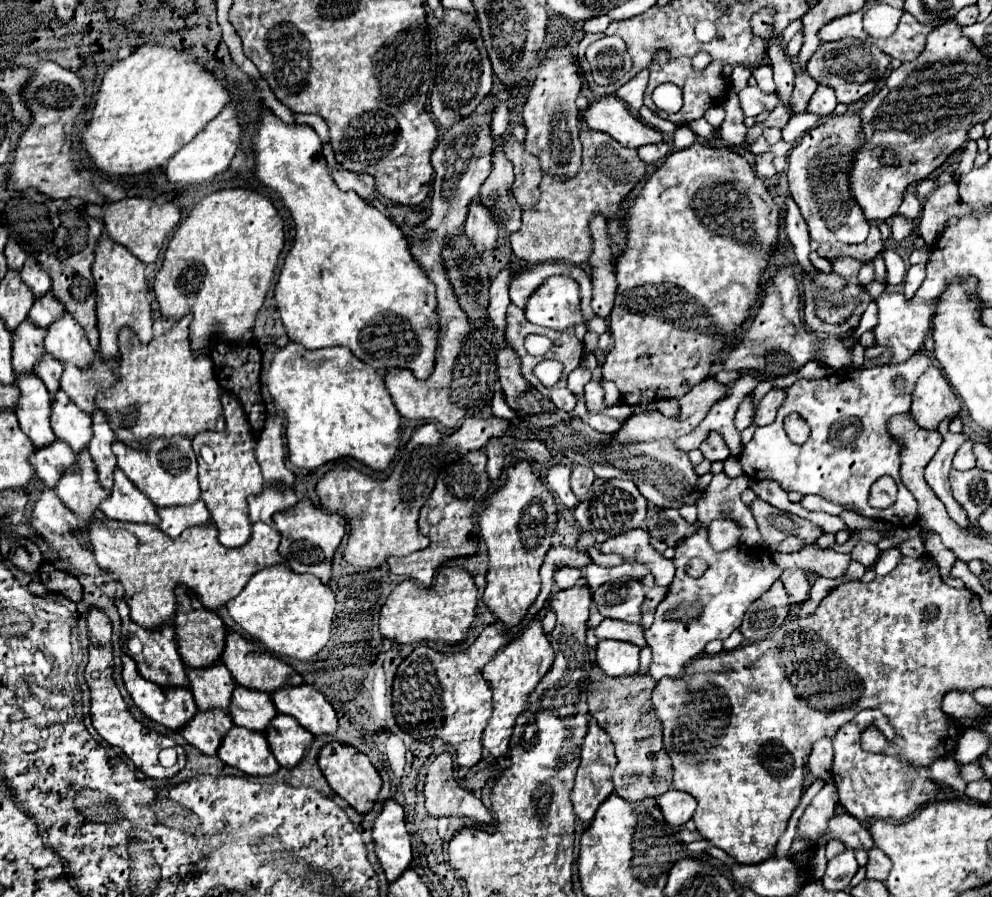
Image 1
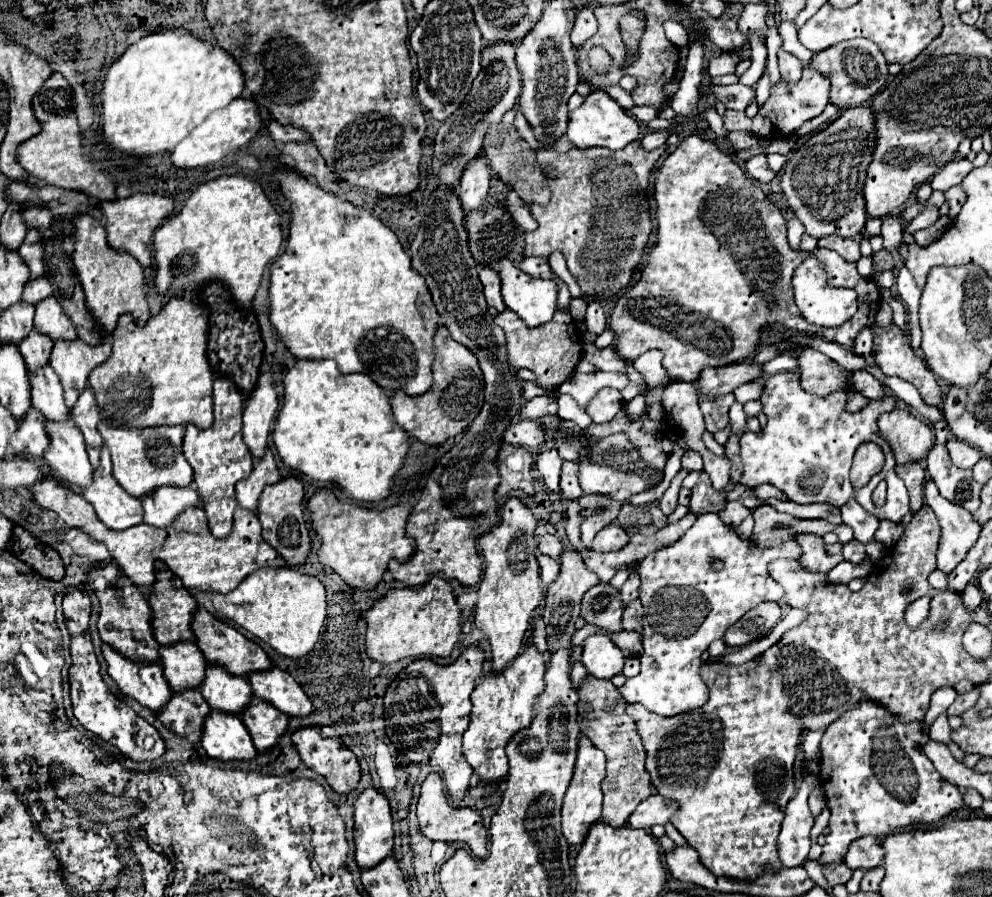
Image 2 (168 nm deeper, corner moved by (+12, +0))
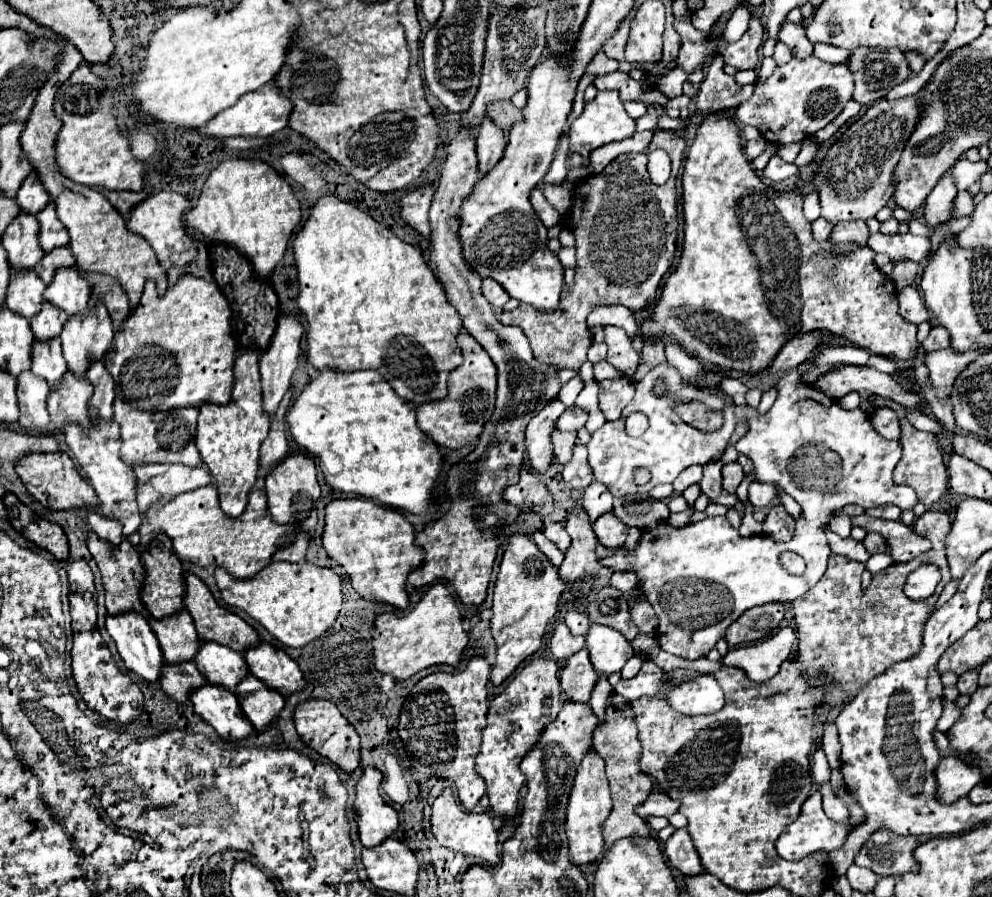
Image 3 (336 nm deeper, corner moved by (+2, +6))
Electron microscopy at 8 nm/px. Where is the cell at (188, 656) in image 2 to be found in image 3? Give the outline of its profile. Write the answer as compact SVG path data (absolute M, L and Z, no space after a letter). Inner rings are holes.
M182 610L178 618L166 618L166 622L154 622L154 618L150 618L150 626L160 642L162 656L168 664L188 662L196 656L200 640L188 610Z

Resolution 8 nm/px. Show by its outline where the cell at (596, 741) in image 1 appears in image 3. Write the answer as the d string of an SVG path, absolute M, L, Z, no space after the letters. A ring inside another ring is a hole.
M590 750L582 760L580 768L576 770L576 778L566 808L566 836L568 836L570 862L574 866L592 864L602 858L602 848L604 848L602 822L608 818L610 810L612 810L612 796L610 796L608 778L604 774L604 760L594 750Z

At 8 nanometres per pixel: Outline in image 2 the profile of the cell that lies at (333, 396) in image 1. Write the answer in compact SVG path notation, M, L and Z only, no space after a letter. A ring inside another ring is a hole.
M294 360L294 366L286 368L284 370L284 398L282 398L282 408L276 416L276 426L274 426L274 446L278 450L278 456L282 458L282 462L300 472L300 474L306 474L308 478L314 478L314 480L322 480L322 482L336 482L344 492L346 496L354 498L354 500L364 500L364 502L378 502L382 498L386 498L390 494L390 488L392 488L392 478L396 474L396 470L402 466L402 460L408 452L408 434L396 424L394 416L392 416L392 408L390 408L390 400L388 400L388 394L384 388L380 388L370 376L364 376L364 374L342 374L336 366L334 360Z

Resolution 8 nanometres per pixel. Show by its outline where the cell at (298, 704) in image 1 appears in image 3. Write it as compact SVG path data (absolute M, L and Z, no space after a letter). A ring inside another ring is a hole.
M260 640L258 646L244 650L244 658L246 658L246 664L250 666L250 672L256 678L260 678L272 690L284 696L296 690L302 690L306 686L298 664L284 650L264 640Z

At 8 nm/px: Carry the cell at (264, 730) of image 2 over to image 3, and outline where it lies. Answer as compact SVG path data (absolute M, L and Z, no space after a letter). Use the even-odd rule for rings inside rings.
M252 674L246 678L246 682L242 682L242 686L238 686L234 694L238 696L244 714L256 730L266 730L284 708L284 696L276 690L270 690L270 686L264 682L258 682L258 678Z

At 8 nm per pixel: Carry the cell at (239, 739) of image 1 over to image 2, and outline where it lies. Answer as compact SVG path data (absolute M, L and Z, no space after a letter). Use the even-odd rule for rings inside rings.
M212 710L204 722L204 734L200 740L206 754L214 760L254 760L258 756L248 730L238 716L224 716L224 712Z

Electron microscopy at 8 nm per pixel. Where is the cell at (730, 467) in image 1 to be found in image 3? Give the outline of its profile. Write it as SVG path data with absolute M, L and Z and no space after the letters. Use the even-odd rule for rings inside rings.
M734 462L734 464L724 464L724 466L722 466L722 478L724 478L722 488L724 488L728 494L736 494L736 488L738 488L738 484L740 484L742 478L744 478L742 466L740 466L738 462Z

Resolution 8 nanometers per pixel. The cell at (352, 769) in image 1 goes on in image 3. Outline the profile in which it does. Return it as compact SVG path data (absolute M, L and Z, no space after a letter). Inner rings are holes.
M314 698L314 700L306 700L306 702L298 704L294 710L294 724L296 724L296 730L302 736L302 740L310 748L314 748L318 754L322 754L324 758L334 762L340 770L352 772L358 768L358 764L360 764L360 736L356 734L354 726L340 714L340 710L336 708L336 704L332 700Z

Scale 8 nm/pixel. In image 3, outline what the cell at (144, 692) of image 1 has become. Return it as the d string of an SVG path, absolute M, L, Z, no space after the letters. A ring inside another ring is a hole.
M108 614L106 630L116 642L118 654L128 670L148 682L156 682L160 678L160 670L164 666L162 652L150 624L142 618L142 614Z

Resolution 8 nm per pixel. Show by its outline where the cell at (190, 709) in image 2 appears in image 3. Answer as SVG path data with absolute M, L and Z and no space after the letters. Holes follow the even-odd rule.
M182 662L182 666L162 666L160 686L176 702L188 702L190 692L206 684L206 678L198 672L194 662Z

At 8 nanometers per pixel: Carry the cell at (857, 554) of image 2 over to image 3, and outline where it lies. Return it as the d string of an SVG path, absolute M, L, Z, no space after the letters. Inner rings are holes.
M868 532L868 536L864 538L864 546L870 554L878 554L878 552L886 552L886 540L882 538L882 534L874 534L874 532Z

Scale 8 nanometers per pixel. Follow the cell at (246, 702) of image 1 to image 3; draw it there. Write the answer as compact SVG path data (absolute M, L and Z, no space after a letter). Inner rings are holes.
M200 642L194 662L208 682L224 686L226 690L234 690L248 674L242 654L234 654L234 650L226 650L226 646L218 646L214 642Z

